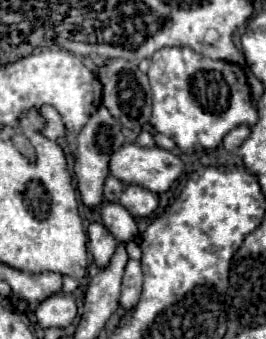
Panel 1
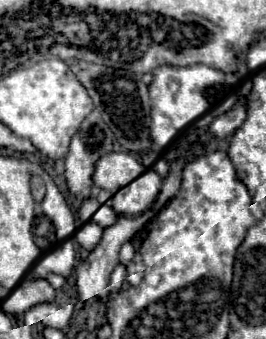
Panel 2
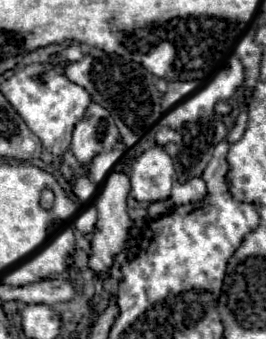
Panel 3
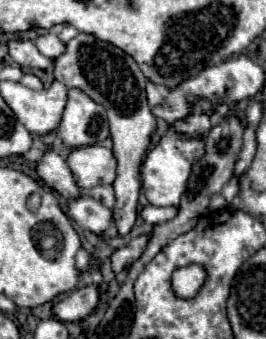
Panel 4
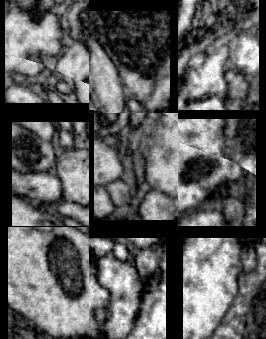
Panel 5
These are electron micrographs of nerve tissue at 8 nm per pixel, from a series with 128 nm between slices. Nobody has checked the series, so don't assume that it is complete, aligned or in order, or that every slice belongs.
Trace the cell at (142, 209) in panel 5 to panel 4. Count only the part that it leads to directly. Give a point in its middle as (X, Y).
(152, 215)

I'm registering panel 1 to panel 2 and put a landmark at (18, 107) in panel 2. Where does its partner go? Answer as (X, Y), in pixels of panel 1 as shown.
(21, 97)

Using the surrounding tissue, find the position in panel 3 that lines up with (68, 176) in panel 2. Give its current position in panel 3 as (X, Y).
(80, 172)

